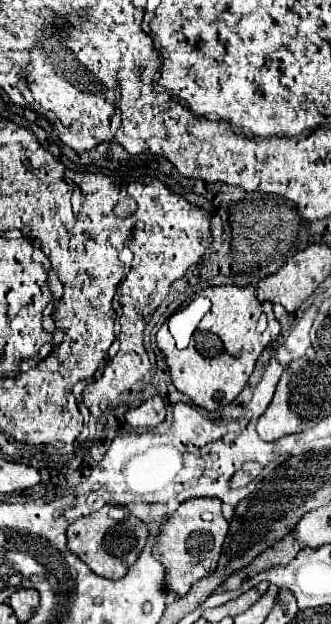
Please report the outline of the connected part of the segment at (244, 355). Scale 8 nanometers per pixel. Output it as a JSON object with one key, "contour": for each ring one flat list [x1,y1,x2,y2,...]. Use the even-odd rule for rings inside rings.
{"contour":[[252,285,208,287,200,291,200,295,210,297,212,309,198,323,198,329,190,345,186,349,178,349,174,337,168,331,168,325,160,327,160,331,156,333,156,341,166,355,166,363,176,389,188,395,194,405,206,411,218,411,232,403,238,397,238,393,246,387,248,377,254,371,256,359,280,335,280,323,272,313,272,303,260,303,256,297,256,289],[260,315,268,317,268,327,264,333,256,333]]}

